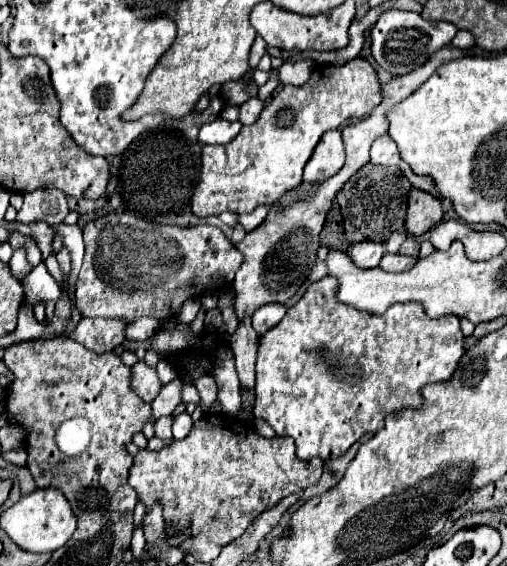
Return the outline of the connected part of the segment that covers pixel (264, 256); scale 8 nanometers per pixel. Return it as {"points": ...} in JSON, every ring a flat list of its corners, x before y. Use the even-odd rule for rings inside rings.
{"points":[[451,44,443,46,439,52,435,52,435,56,431,56,431,60,427,60,427,64,423,64,421,68,417,68,415,72,409,72,405,76,395,76,391,78,391,82,381,86,381,104,375,108,375,112,371,112,371,116,363,118,357,124,349,124,342,130,342,139,345,147,345,166,331,176,331,180,325,180,319,188,311,188,311,184,299,184,299,188,293,188,291,192,283,194,271,208,267,218,263,220,263,224,251,232,247,232,247,236,237,242,237,250,243,254,243,264,237,270,235,276,235,314,239,320,239,326,235,330,235,334,229,338,231,348,235,352,235,360,237,360,237,374,241,380,243,388,253,388,255,386,255,362,257,362,257,346,259,346,259,334,253,330,251,326,251,316,259,306,265,306,269,302,287,302,297,288,303,284,303,280,311,274,311,268,315,266,317,260,317,250,321,246,319,242,319,232,323,228,325,216,333,204,333,198,337,196,337,192,343,188,343,184,369,162,369,148,373,144,375,138,379,138,381,134,387,132,387,118,385,112,395,106,397,102,405,100,409,94,413,94,433,72,439,64,451,60,451,58,459,58,459,56,469,56,471,50,461,50,455,48]]}

